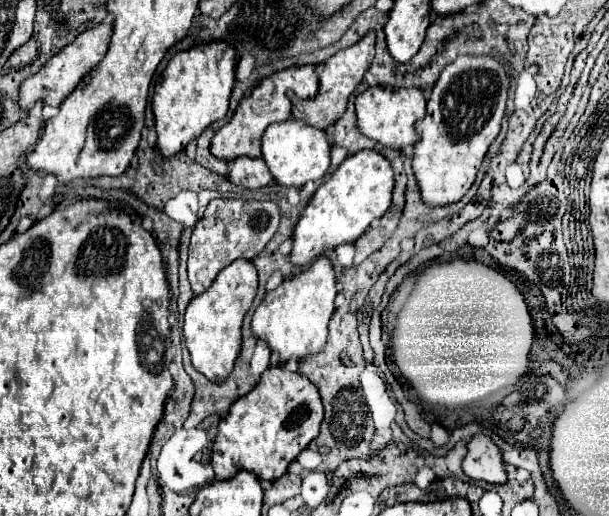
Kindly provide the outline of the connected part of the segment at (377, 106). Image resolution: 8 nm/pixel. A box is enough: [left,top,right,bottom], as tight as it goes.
[356,86,426,150]

